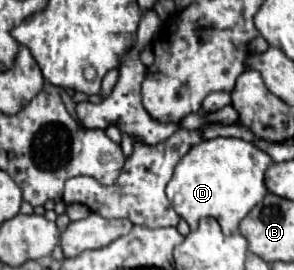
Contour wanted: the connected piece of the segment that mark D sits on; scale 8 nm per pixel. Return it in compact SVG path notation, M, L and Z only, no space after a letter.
M214 138L194 146L176 166L174 176L166 188L168 200L194 230L200 218L212 216L220 220L224 234L234 234L242 218L268 194L264 186L264 172L270 166L270 156L254 144L240 138Z

